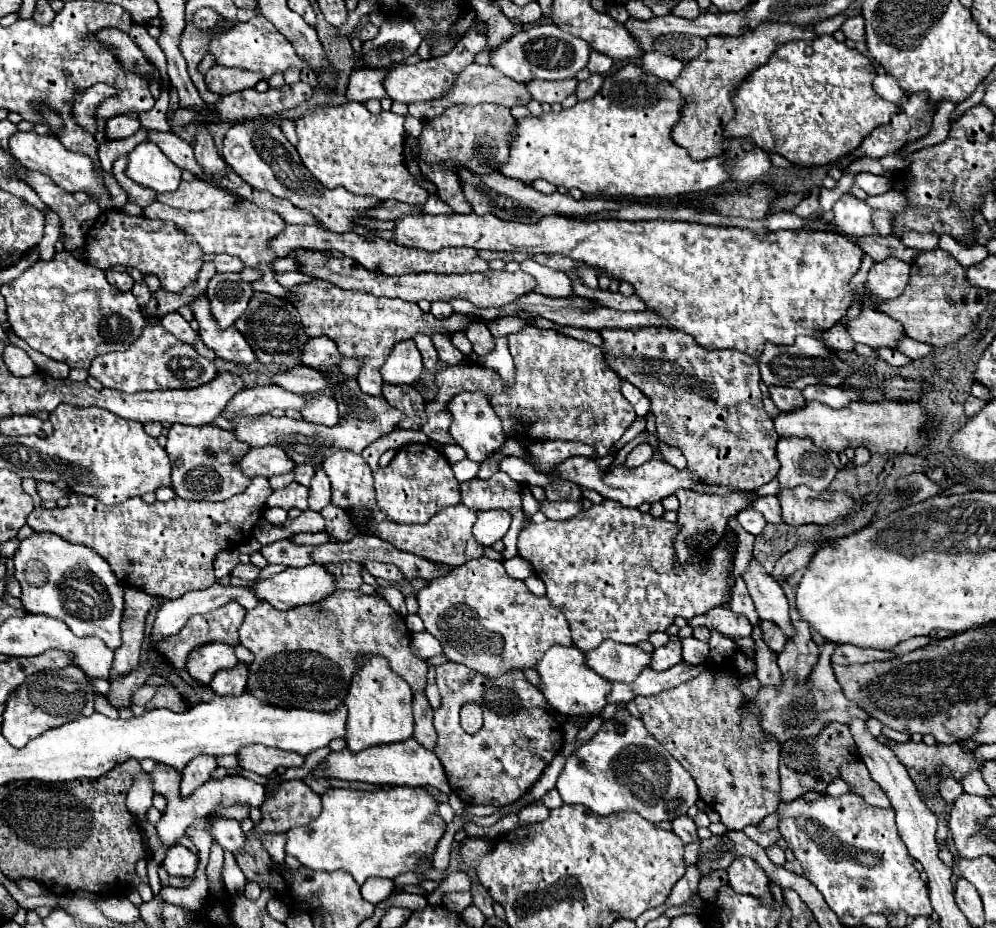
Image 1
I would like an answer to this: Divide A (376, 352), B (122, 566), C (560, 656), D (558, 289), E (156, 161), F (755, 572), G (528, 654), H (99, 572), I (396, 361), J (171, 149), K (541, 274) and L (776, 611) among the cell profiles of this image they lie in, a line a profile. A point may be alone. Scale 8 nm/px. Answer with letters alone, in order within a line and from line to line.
A
B
C
D K
E
F L
G
H
I
J

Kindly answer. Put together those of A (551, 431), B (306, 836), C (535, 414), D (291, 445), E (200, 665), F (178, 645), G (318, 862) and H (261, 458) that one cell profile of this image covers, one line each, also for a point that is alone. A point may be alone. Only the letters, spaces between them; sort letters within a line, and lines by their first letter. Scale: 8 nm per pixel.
A C
B G
D
E
F
H

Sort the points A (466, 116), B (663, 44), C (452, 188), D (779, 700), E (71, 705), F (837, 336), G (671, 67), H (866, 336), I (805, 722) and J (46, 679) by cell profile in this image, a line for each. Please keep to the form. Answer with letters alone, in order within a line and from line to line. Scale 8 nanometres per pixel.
A C
B
D I
E J
F
G
H

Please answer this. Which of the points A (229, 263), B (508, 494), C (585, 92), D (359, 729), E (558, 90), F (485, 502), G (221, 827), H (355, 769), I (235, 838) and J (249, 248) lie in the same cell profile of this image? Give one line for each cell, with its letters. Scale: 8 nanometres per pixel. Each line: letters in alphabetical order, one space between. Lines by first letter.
A
B F
C
D
E
G I
H
J

